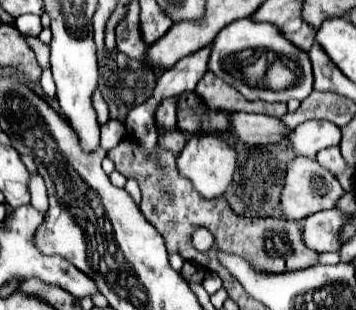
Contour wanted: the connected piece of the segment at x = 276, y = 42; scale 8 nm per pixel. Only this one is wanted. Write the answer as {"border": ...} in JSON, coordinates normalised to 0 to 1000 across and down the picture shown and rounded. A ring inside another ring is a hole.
{"border":[[[666,61],[654,74],[643,74],[638,87],[626,87],[593,139],[593,177],[587,177],[581,216],[598,242],[610,242],[615,255],[626,255],[649,281],[660,281],[699,326],[722,326],[722,319],[739,319],[739,326],[840,319],[840,326],[851,326],[879,294],[879,235],[874,235],[874,203],[868,203],[862,171],[851,171],[846,158],[823,158],[823,145],[789,113],[789,100],[772,81],[756,81],[756,74],[711,74],[705,61]],[[688,158],[767,165],[778,184],[806,184],[812,197],[834,203],[834,216],[846,223],[846,235],[834,248],[834,268],[806,281],[806,287],[789,287],[789,294],[761,294],[750,281],[711,281],[711,261],[699,255],[699,210],[688,210],[694,190],[671,184],[677,165],[688,165]]]}

